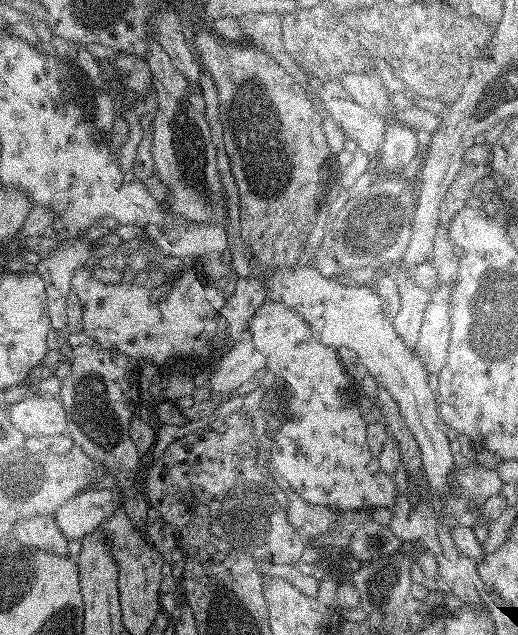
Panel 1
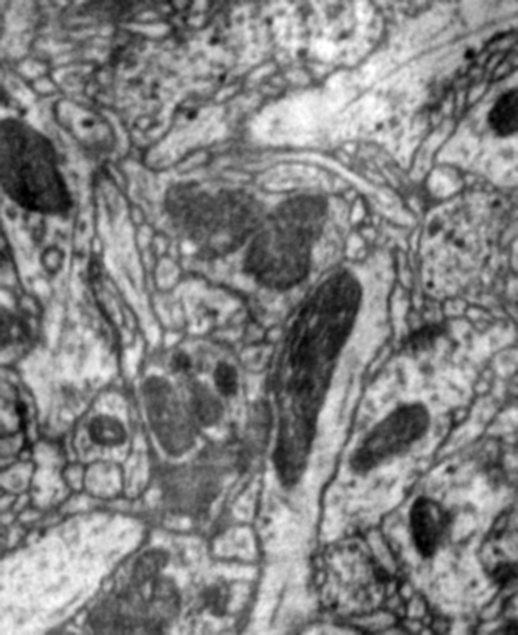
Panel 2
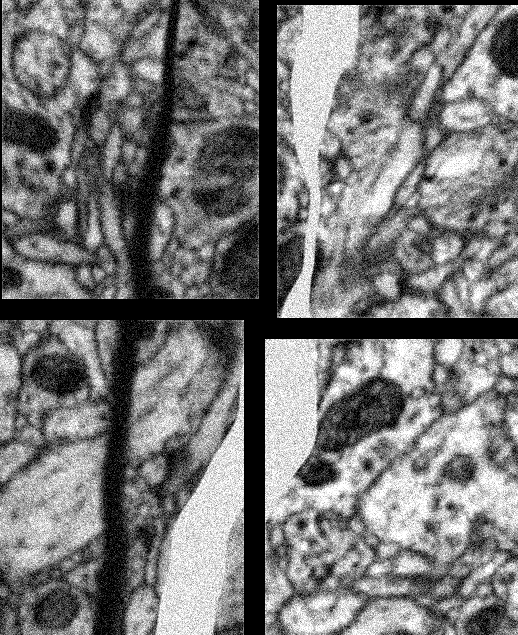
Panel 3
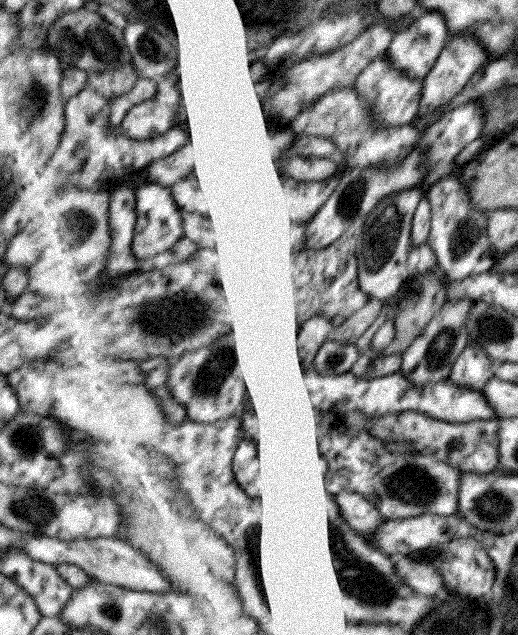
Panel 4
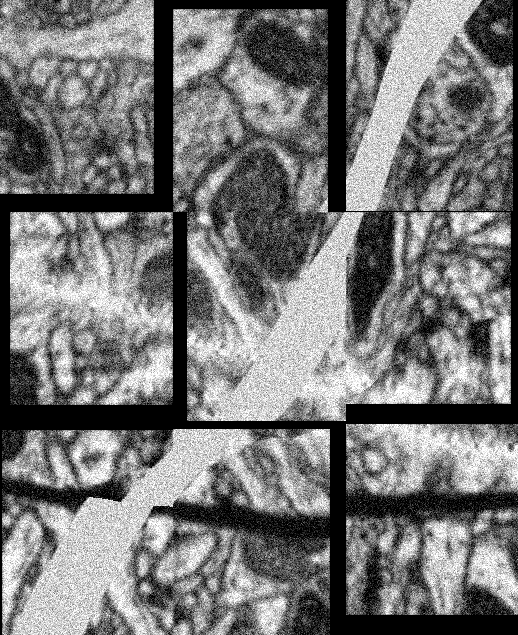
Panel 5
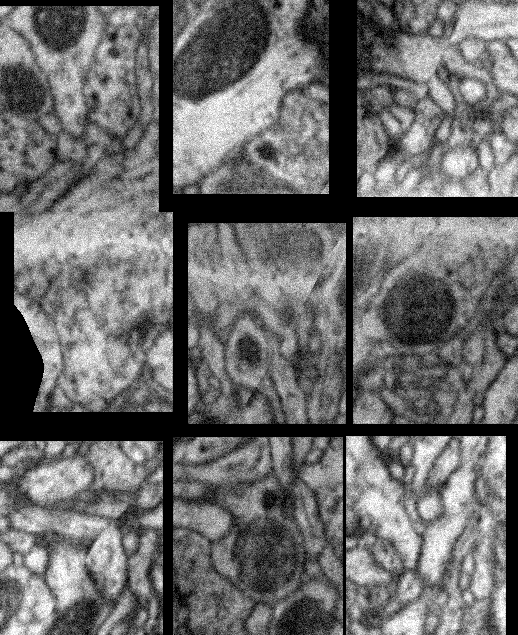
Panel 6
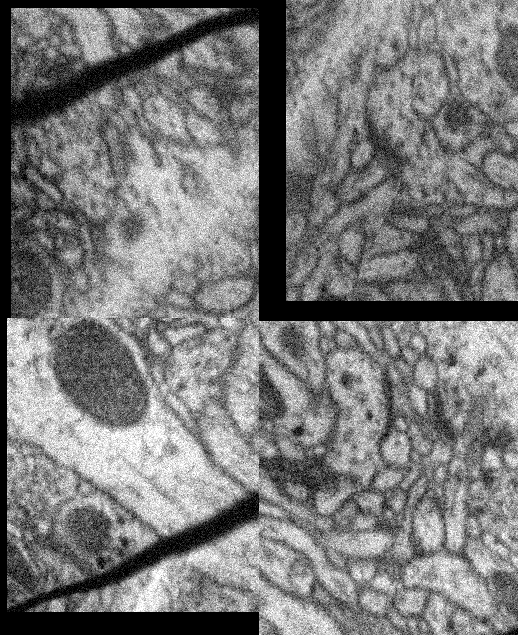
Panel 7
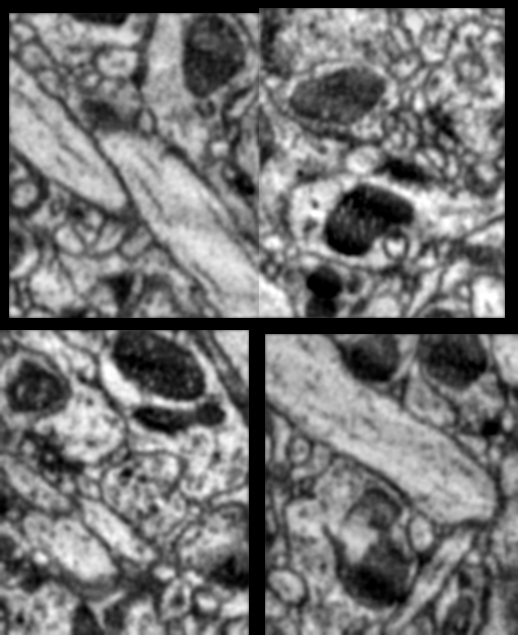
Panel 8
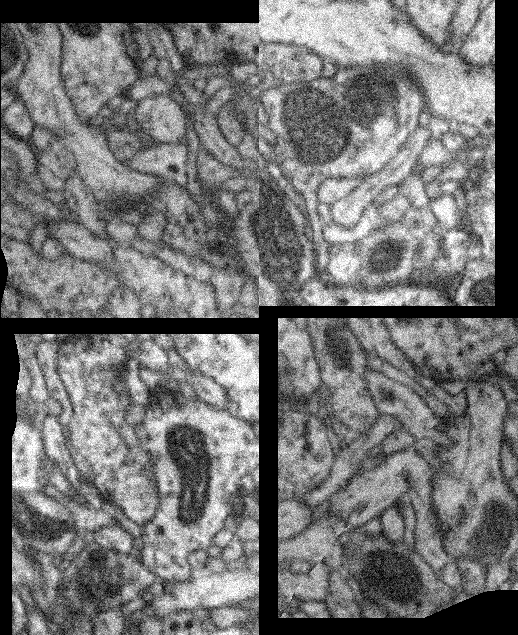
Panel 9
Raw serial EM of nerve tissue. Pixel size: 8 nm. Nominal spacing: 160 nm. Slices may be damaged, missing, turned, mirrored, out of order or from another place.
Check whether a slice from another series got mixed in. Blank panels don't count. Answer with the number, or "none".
4

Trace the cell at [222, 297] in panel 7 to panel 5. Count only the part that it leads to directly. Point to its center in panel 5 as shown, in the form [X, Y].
[187, 555]

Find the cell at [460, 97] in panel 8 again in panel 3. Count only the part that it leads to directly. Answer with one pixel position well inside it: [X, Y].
[27, 138]

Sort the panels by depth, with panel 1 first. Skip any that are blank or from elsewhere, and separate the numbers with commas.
1, 5, 6, 7, 9, 2, 3, 8

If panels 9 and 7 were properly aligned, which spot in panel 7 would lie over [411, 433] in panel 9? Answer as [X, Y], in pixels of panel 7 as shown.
[357, 208]

